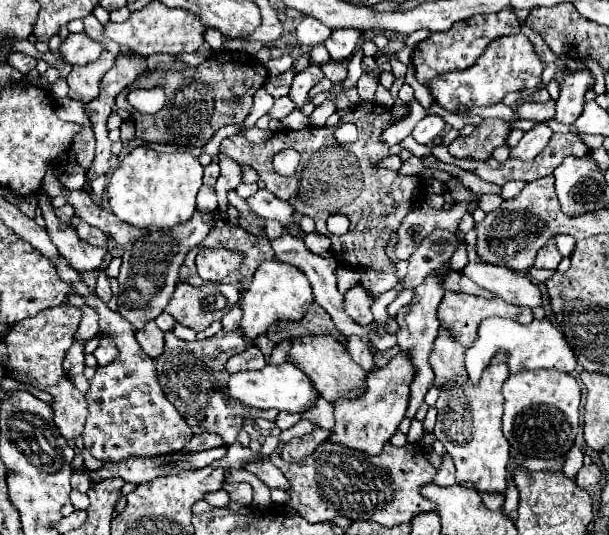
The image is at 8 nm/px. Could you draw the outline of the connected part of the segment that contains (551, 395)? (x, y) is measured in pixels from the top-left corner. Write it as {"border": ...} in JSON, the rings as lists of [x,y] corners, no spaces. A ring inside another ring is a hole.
{"border":[[[520,370],[508,376],[502,386],[504,394],[504,436],[510,446],[528,458],[558,458],[564,456],[578,434],[580,384],[574,376],[558,370]]]}

